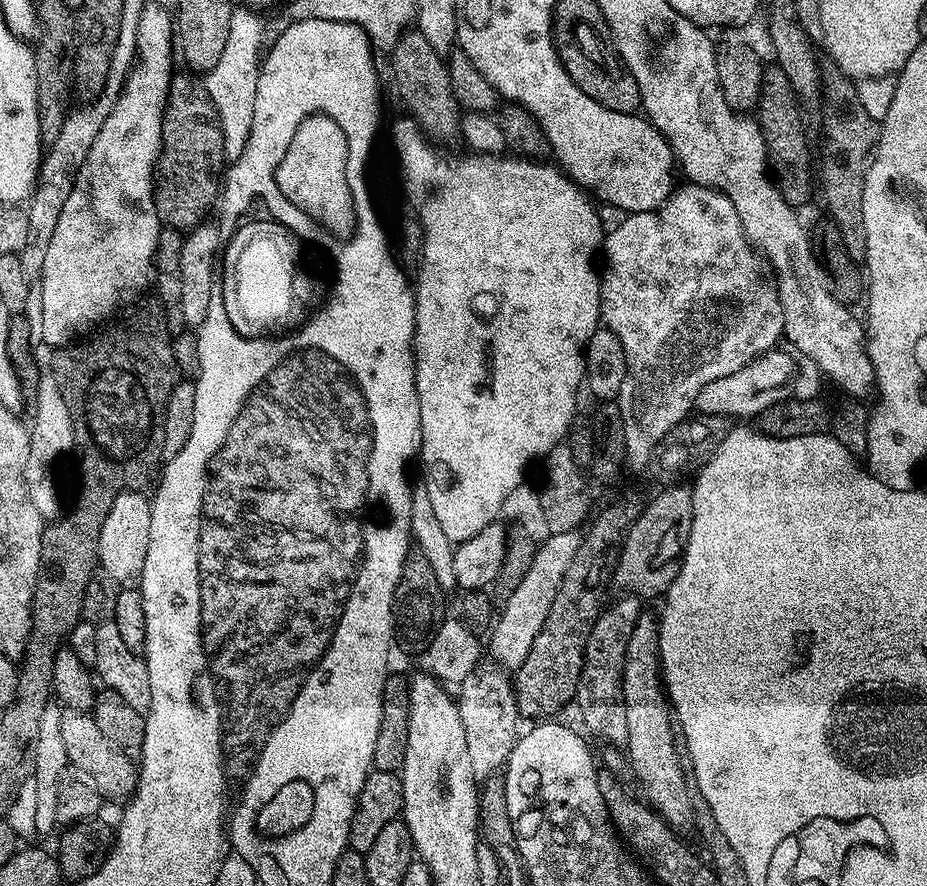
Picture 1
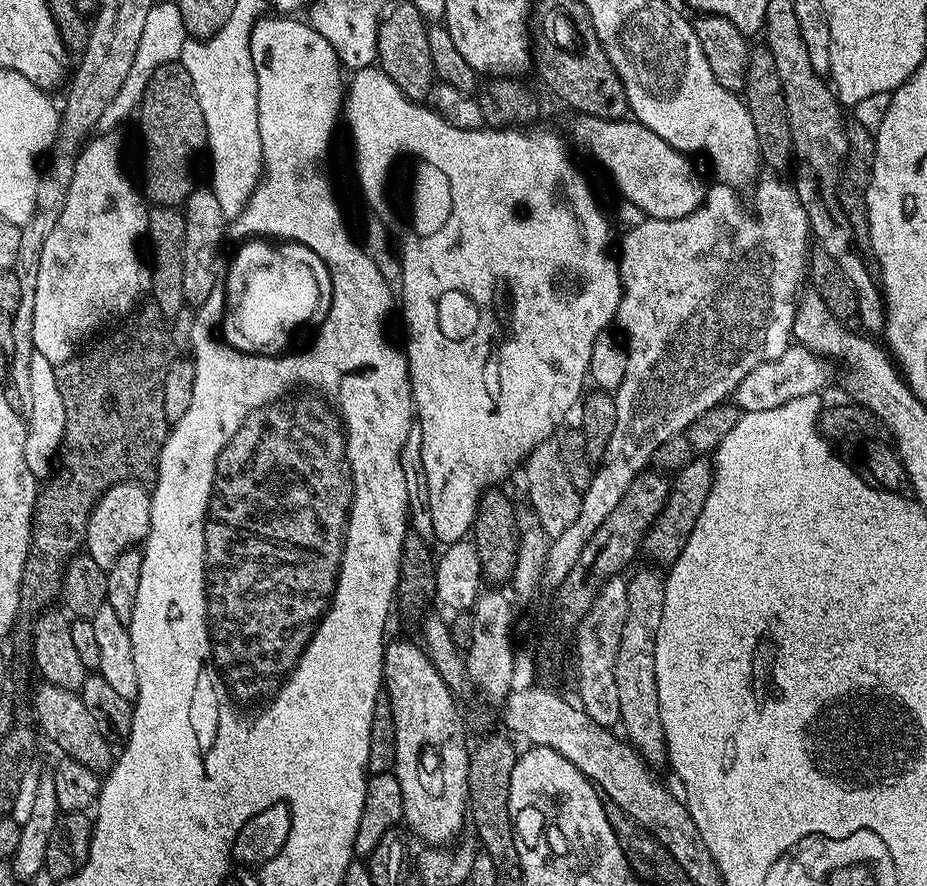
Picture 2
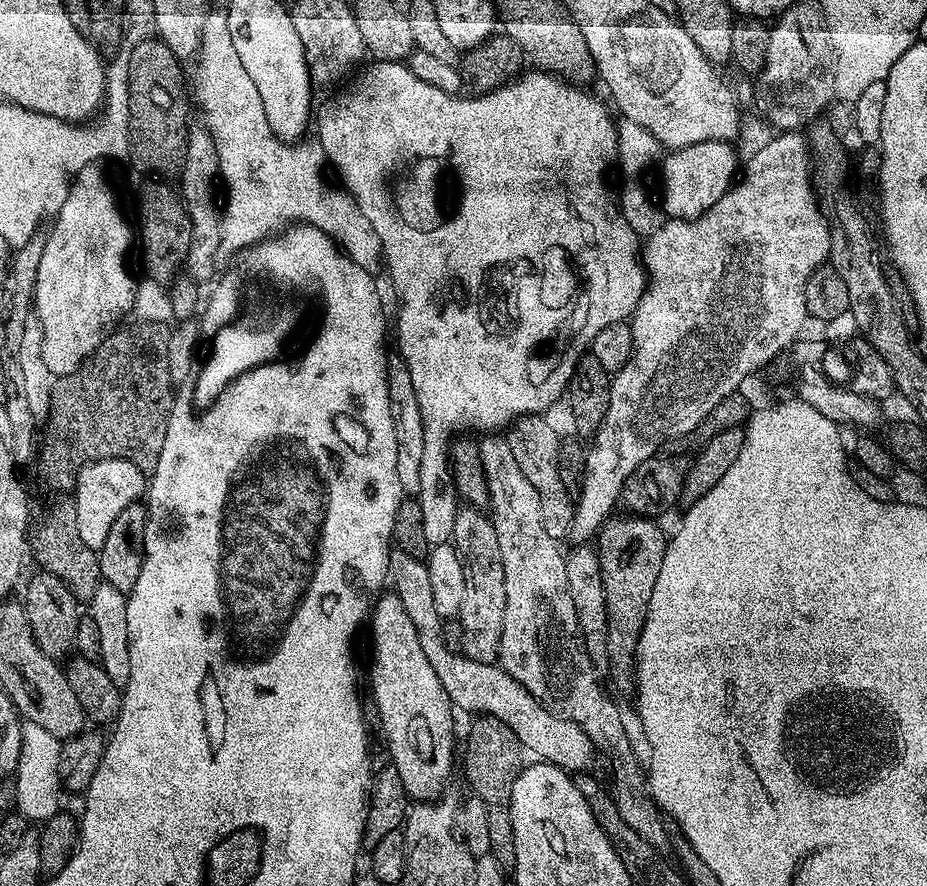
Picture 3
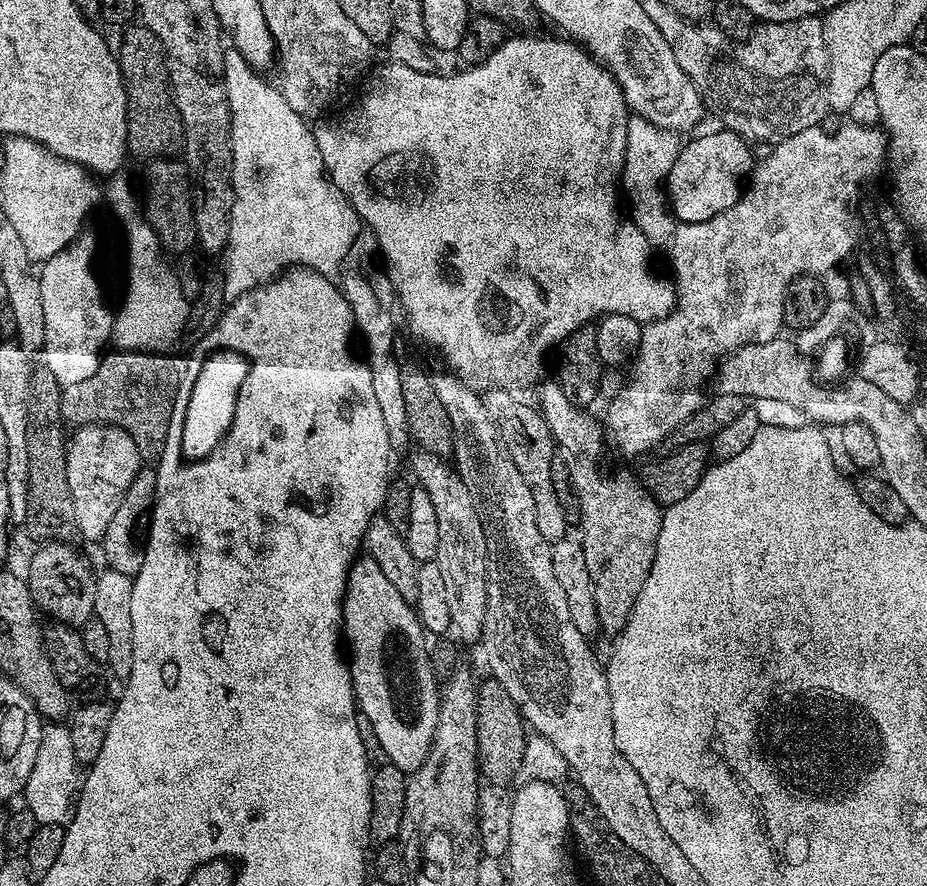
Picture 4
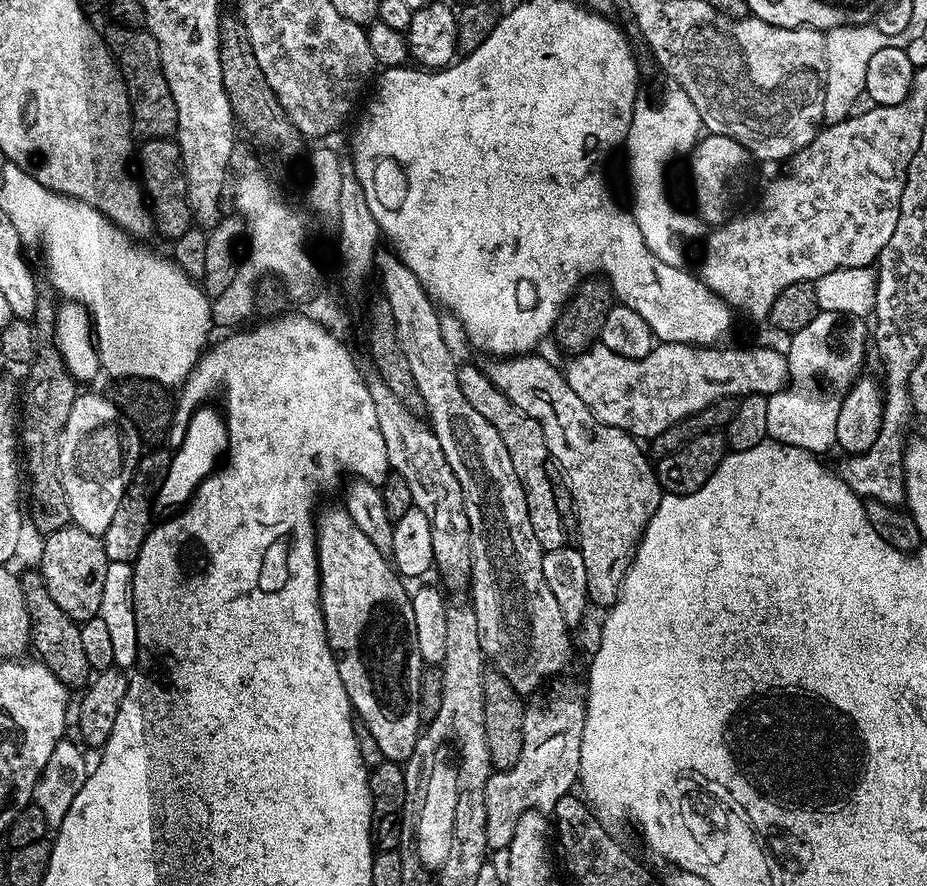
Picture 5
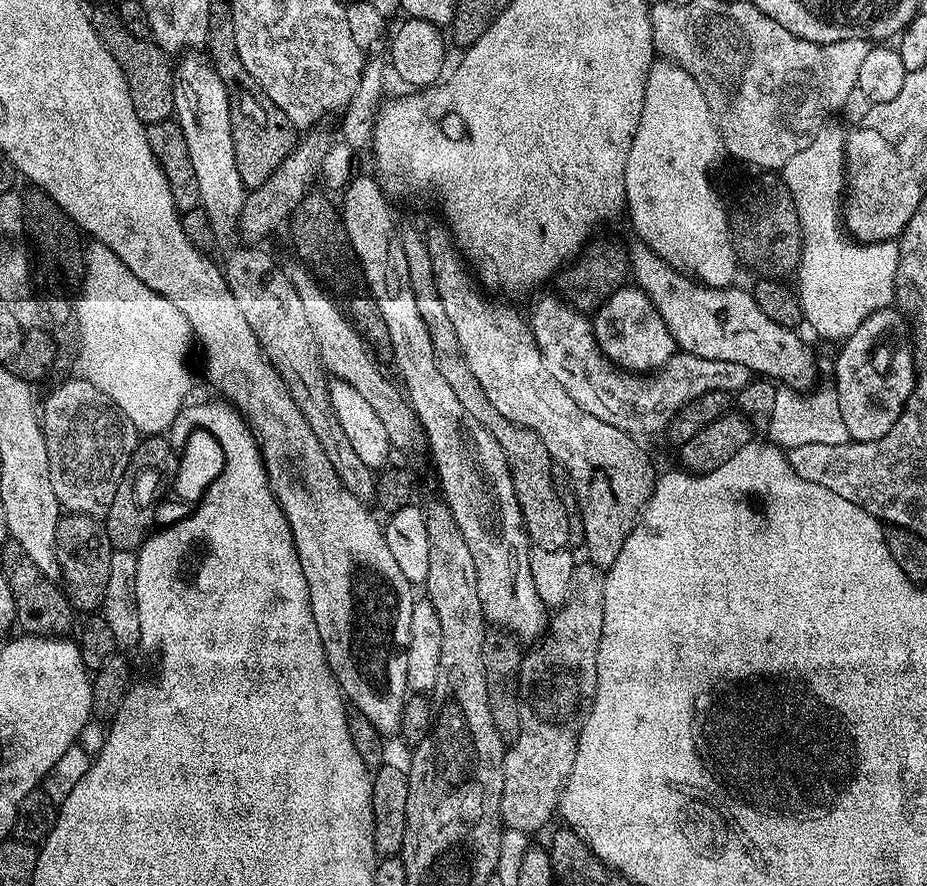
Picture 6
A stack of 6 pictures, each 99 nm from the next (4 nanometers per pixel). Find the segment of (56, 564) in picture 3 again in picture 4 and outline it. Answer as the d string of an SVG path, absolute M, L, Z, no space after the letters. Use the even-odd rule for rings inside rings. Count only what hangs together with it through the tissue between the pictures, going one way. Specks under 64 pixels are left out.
M42 366L33 367L28 387L28 421L26 422L26 458L30 458L28 471L28 497L23 527L40 542L68 542L74 536L74 498L66 478L66 422L60 409L62 385Z

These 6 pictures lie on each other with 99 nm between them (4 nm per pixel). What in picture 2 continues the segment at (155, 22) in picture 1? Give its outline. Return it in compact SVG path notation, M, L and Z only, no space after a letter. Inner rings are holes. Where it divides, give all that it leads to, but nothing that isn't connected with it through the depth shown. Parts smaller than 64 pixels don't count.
M100 135L89 139L87 143L81 147L77 155L76 165L74 166L74 182L70 182L70 194L66 194L66 206L58 218L58 223L54 225L54 230L50 230L50 238L46 238L46 246L42 246L42 262L38 262L38 290L34 293L34 334L32 335L32 341L36 347L35 352L42 354L42 358L46 358L46 362L57 366L65 364L71 356L76 355L81 345L88 342L83 342L83 340L90 339L103 324L110 323L115 316L120 316L119 318L127 317L129 313L137 307L135 304L138 303L143 296L145 299L145 297L149 295L152 286L152 270L149 261L145 259L145 257L144 260L140 257L139 248L140 240L142 244L148 231L149 205L146 203L141 189L137 187L137 185L135 188L135 186L128 181L128 176L124 173L123 166L120 165L120 144L112 137L115 135Z

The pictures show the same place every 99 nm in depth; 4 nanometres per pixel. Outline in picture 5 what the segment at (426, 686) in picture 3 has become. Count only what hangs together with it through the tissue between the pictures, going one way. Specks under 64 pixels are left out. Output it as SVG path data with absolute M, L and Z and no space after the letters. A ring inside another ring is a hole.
M336 506L332 508L328 513L325 514L321 520L318 520L318 527L316 529L316 557L320 563L320 609L324 615L324 629L326 630L326 638L328 644L332 648L332 653L336 655L336 665L338 666L338 678L342 678L342 686L346 686L346 694L350 698L352 703L352 711L362 722L366 722L366 726L370 726L370 734L374 734L374 739L378 741L378 746L382 749L385 761L388 762L407 762L410 758L410 754L414 754L414 746L418 742L420 733L422 731L422 719L420 717L420 706L419 706L419 688L420 680L423 678L426 665L424 659L418 654L418 638L414 634L414 610L412 609L412 597L409 589L404 589L405 581L402 579L399 572L396 571L395 567L390 563L389 557L378 550L378 546L374 546L374 542L370 542L370 538L366 538L366 534L362 534L362 530L358 530L358 526L354 526L354 518L350 518L350 514L344 511L343 507Z

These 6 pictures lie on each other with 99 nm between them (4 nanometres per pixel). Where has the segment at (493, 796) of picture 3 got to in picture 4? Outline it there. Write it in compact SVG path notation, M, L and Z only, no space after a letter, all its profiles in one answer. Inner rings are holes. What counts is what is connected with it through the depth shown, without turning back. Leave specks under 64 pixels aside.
M485 678L479 681L476 688L476 741L478 754L476 760L480 764L480 775L489 785L508 786L515 776L521 775L524 767L524 742L526 724L522 719L518 706L510 694L497 680Z

